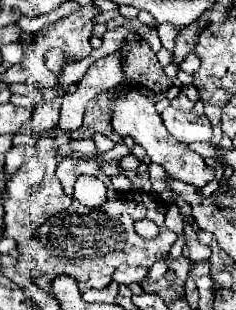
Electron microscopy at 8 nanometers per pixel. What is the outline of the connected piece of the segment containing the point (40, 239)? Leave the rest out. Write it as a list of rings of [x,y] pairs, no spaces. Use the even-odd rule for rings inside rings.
[[[65,158],[57,166],[57,178],[65,190],[65,194],[73,196],[73,184],[79,174],[93,174],[101,178],[107,186],[107,202],[99,208],[85,208],[77,200],[71,202],[71,206],[61,212],[59,216],[53,216],[47,220],[33,238],[29,238],[23,246],[19,246],[19,258],[17,258],[17,272],[25,274],[29,280],[33,280],[39,288],[51,294],[51,282],[67,274],[75,278],[81,292],[89,288],[105,288],[111,282],[111,274],[119,264],[145,264],[145,268],[151,268],[151,264],[169,254],[171,244],[177,240],[177,234],[165,228],[165,204],[157,200],[151,192],[115,192],[111,186],[111,178],[101,172],[101,166],[105,162],[99,158]],[[137,220],[153,220],[159,226],[159,236],[145,240],[141,238],[133,224]]]

